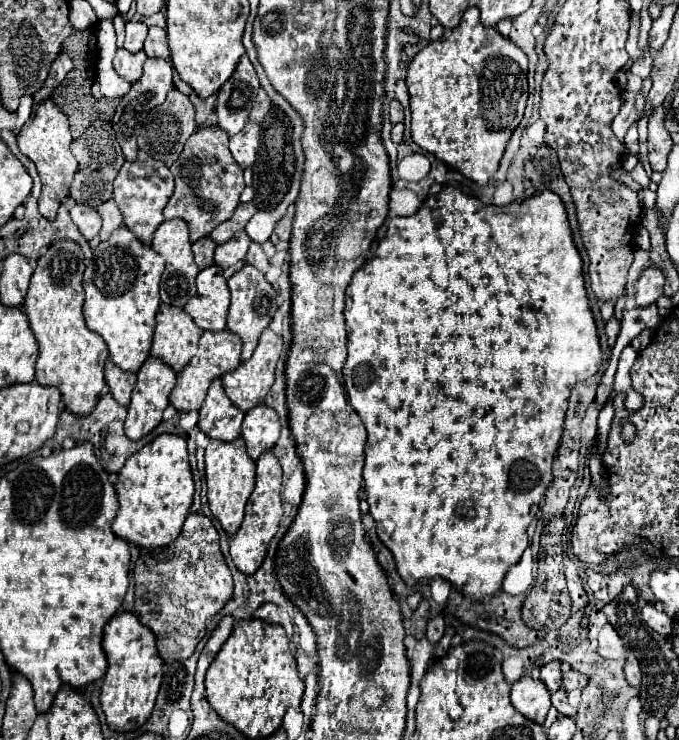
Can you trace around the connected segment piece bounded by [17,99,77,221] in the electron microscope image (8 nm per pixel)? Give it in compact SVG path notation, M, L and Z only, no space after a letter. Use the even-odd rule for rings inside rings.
M51 99L43 101L35 107L31 119L23 125L23 129L17 137L21 153L35 163L37 173L41 177L43 191L41 191L41 197L39 197L39 213L49 221L55 219L59 205L69 195L73 175L77 173L77 161L71 155L71 141L73 141L73 137L71 137L71 131L69 131L67 117L57 109L57 105Z

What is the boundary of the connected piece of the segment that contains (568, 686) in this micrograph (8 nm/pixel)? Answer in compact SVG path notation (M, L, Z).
M569 669L563 673L563 689L573 691L573 689L583 689L587 685L587 677L575 669Z

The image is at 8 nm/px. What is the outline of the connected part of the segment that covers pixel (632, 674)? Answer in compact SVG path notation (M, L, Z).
M629 655L627 663L625 663L625 679L631 687L641 685L641 667L639 667L639 661L633 655Z

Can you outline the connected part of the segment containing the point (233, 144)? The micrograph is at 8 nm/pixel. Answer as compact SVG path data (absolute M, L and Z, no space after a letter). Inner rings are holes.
M247 121L241 133L229 139L229 149L233 153L233 159L241 169L247 169L255 163L257 149L259 149L259 133L261 127L255 125L253 121Z

